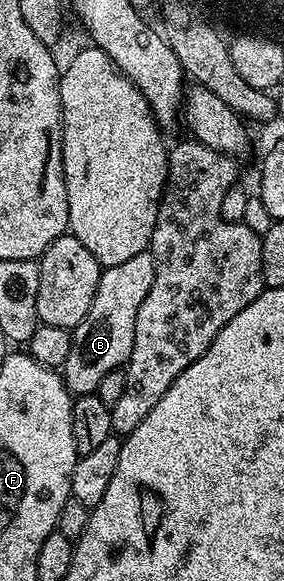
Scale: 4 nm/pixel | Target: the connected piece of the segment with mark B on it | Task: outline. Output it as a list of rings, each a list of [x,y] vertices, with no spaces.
[[[148,250],[135,254],[135,258],[127,258],[127,262],[119,262],[119,266],[102,271],[87,318],[71,329],[71,354],[67,354],[63,379],[74,397],[96,393],[99,382],[128,361],[135,342],[135,314],[139,306],[143,306],[143,298],[147,298],[151,282],[155,282],[155,266],[153,254]]]

